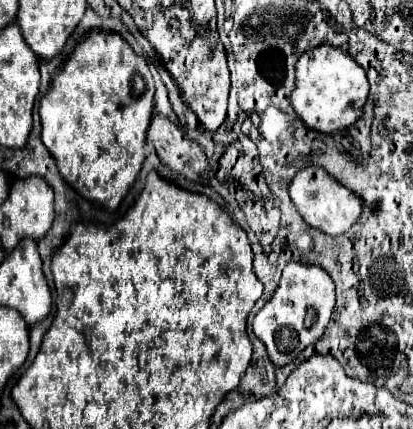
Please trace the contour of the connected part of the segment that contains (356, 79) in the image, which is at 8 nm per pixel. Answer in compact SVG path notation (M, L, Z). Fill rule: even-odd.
M321 44L307 50L295 68L295 90L291 104L307 128L333 134L353 126L363 116L363 106L369 96L369 80L365 70L343 48Z

